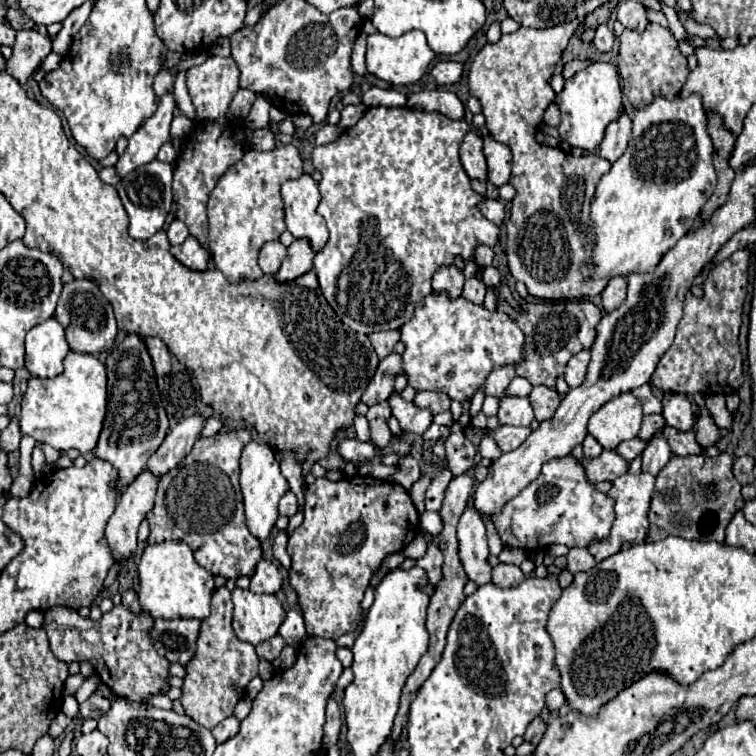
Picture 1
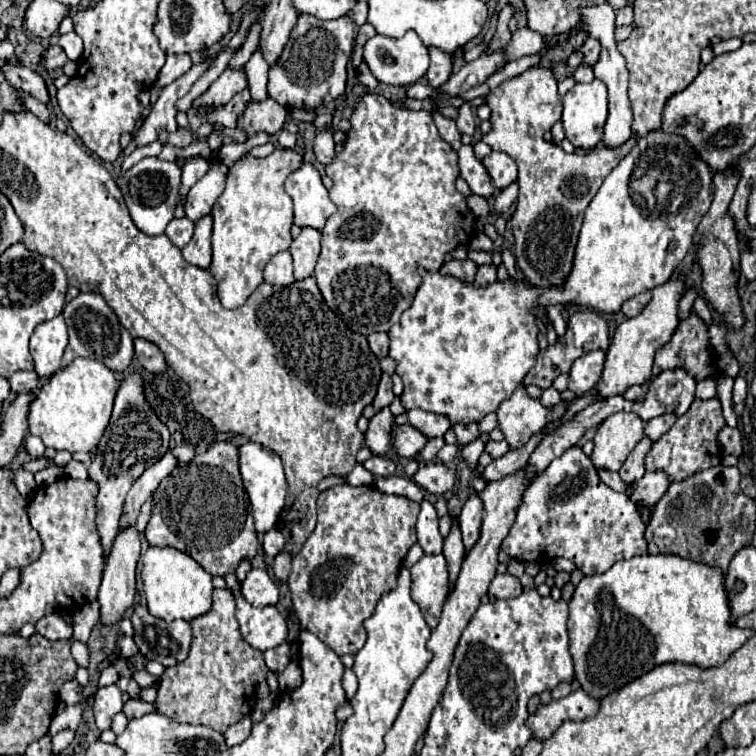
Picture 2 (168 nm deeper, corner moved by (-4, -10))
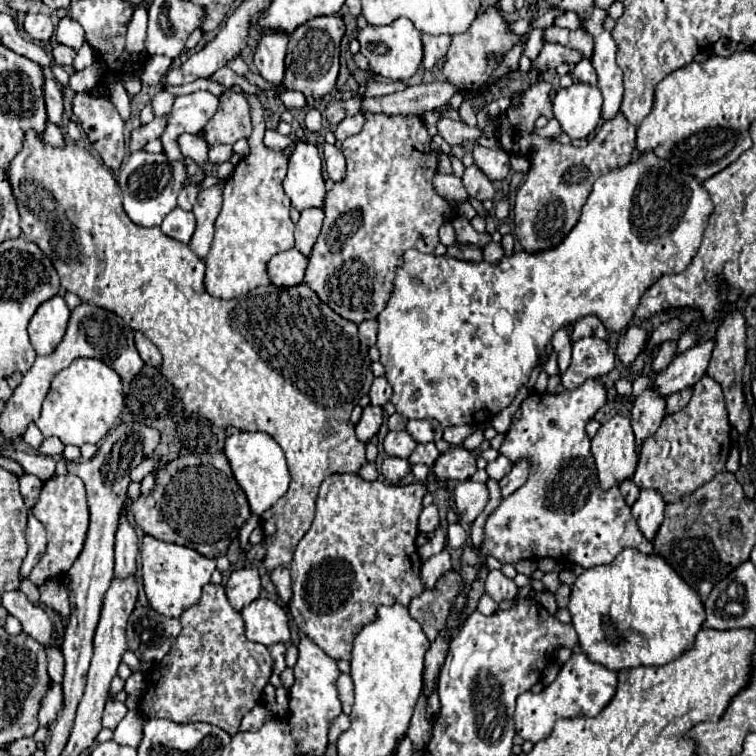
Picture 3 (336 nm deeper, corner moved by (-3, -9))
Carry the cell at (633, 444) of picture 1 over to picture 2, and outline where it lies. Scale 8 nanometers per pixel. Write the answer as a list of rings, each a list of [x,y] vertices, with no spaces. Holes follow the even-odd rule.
[[[696,398],[692,402],[692,406],[688,408],[688,414],[680,416],[674,422],[674,426],[652,444],[652,448],[646,456],[646,472],[664,470],[668,474],[670,482],[680,482],[700,470],[720,464],[722,448],[718,444],[718,432],[724,426],[726,426],[726,422],[722,416],[720,400],[718,398],[710,398],[710,400]]]

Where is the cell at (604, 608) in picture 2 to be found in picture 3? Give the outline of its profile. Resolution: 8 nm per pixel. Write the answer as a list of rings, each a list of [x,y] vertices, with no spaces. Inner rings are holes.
[[[623,549],[611,565],[585,569],[571,587],[569,599],[571,623],[579,635],[581,651],[589,661],[607,667],[609,671],[621,671],[641,665],[665,665],[689,651],[705,621],[705,607],[699,593],[685,583],[683,577],[663,557],[651,553],[645,555],[637,549]]]

